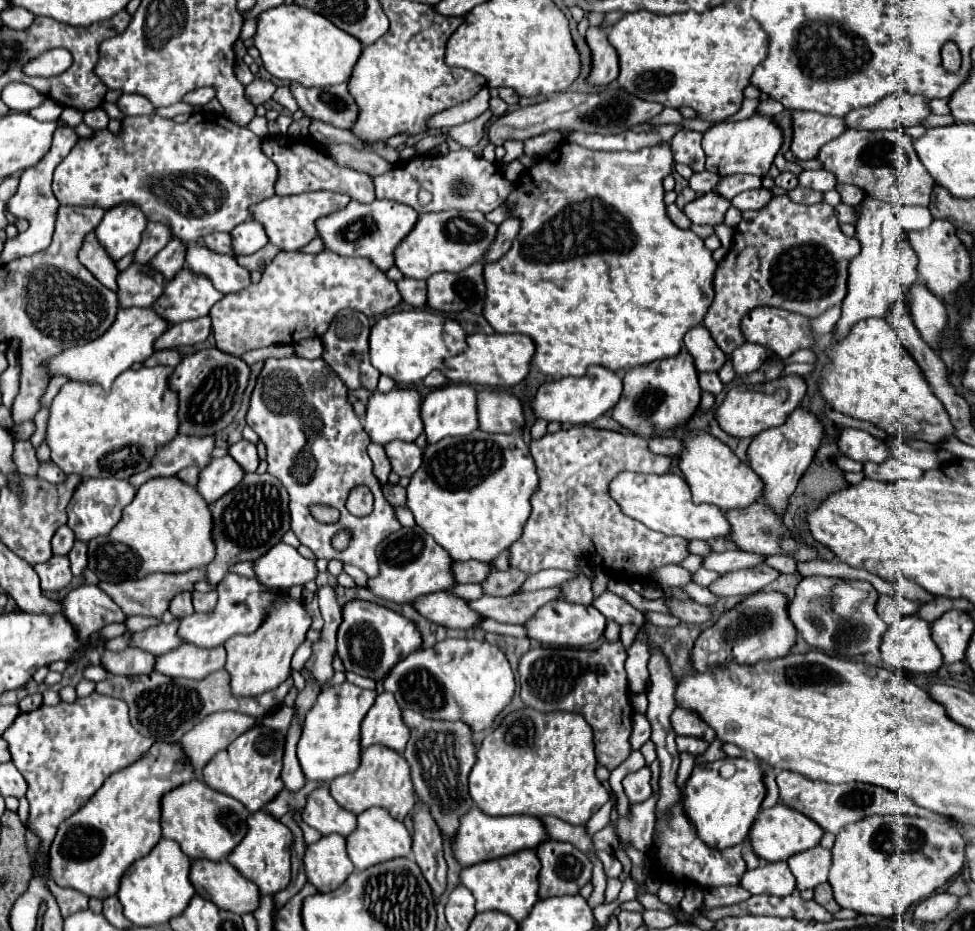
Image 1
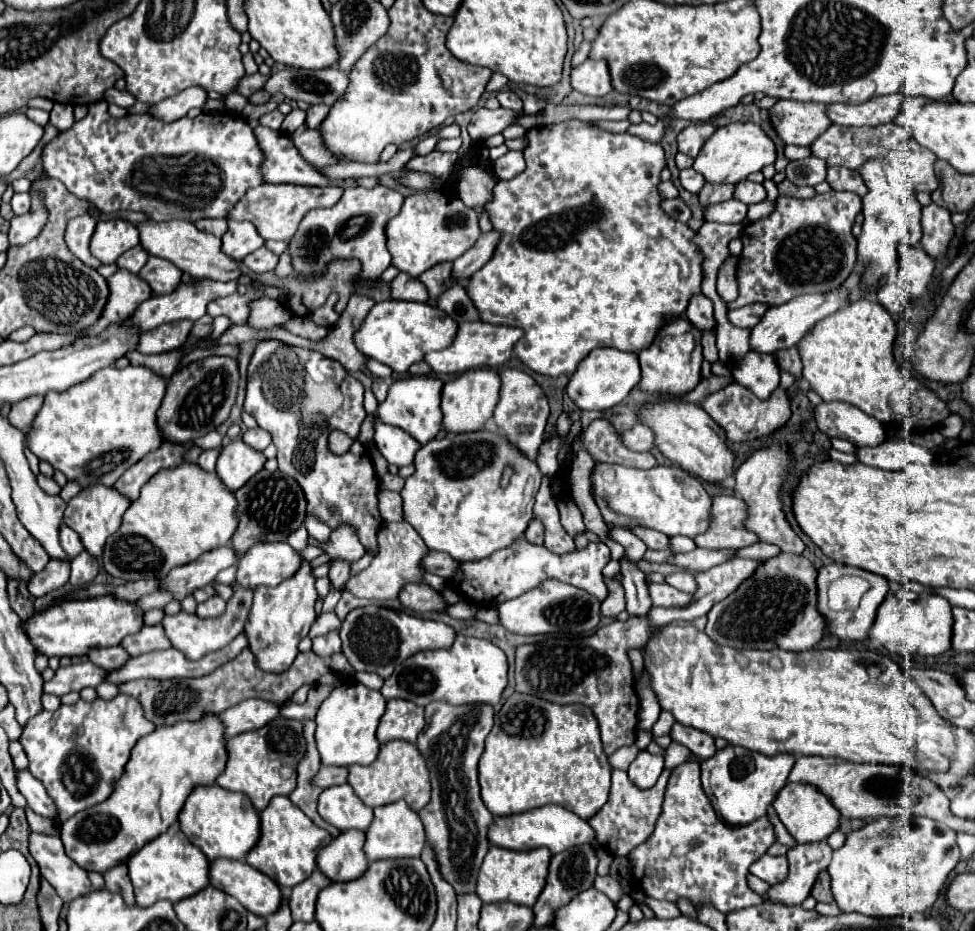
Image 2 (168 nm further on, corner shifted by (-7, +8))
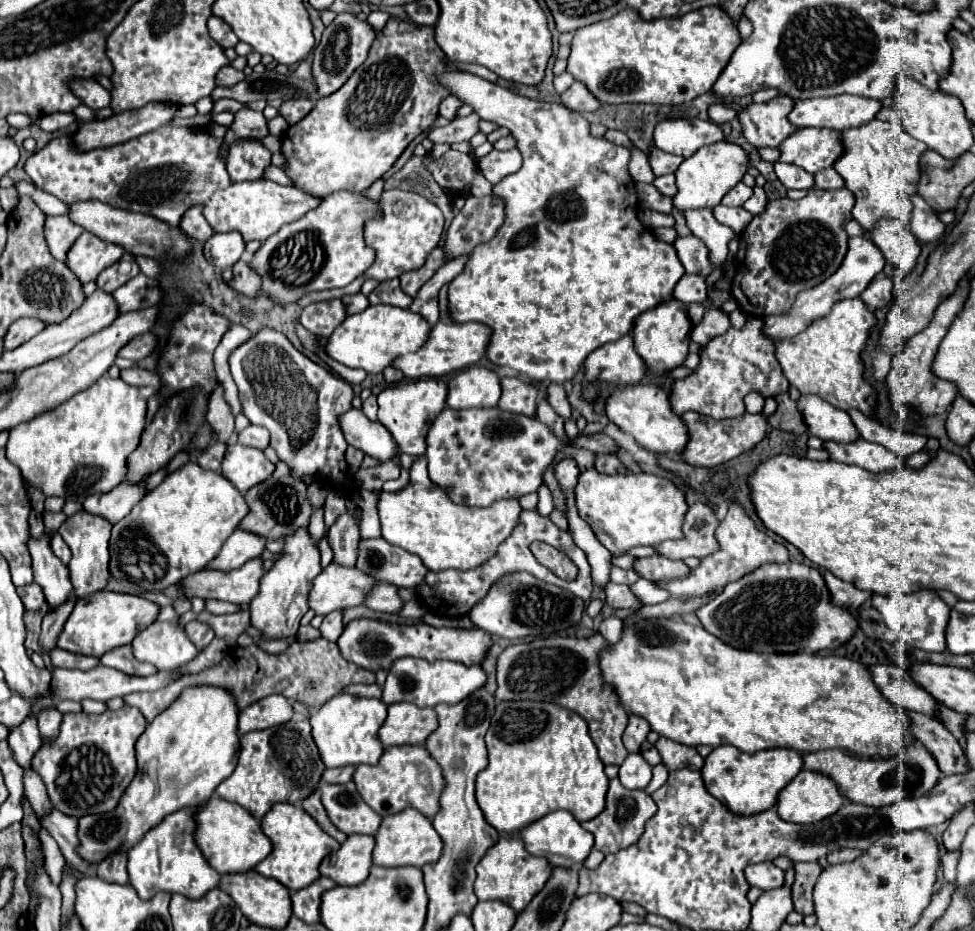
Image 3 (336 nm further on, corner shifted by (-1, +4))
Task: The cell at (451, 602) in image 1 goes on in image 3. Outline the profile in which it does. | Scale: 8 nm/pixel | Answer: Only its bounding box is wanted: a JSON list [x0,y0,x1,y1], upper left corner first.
[365,583,403,613]

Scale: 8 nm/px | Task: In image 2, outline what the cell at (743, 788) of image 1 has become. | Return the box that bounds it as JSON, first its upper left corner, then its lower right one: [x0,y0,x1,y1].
[701,745,795,825]

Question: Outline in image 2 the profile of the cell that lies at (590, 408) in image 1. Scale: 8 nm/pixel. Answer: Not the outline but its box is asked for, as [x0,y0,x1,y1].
[567,347,641,411]

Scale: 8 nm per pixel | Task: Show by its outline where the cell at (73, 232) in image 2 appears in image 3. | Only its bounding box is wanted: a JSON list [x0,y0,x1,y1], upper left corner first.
[45,215,85,261]

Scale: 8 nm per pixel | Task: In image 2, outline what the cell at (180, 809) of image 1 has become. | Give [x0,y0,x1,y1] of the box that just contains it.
[179,785,259,861]

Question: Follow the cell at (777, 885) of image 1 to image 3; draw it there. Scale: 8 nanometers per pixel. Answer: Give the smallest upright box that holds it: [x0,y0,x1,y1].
[745,861,785,889]

